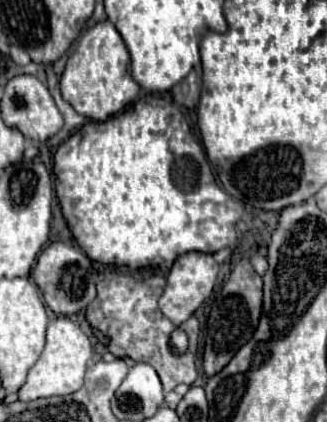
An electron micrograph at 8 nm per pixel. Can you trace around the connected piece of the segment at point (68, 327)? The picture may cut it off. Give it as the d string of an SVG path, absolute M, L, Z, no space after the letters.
M56 317L48 325L46 333L46 347L36 361L36 365L30 369L26 383L18 391L20 401L34 401L40 397L52 397L52 395L68 395L82 387L84 373L88 367L88 361L92 357L92 343L88 335L80 329L78 323L70 321L68 317Z

